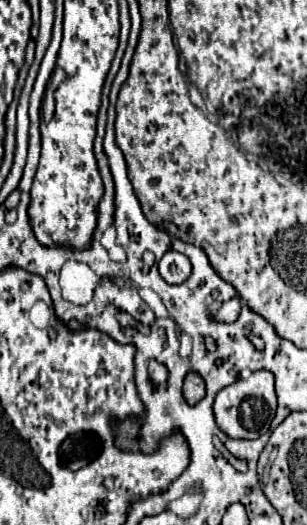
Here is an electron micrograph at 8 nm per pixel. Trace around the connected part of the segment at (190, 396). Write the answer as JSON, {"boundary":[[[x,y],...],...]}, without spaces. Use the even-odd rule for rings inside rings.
{"boundary":[[[188,373],[184,379],[184,399],[188,405],[196,405],[206,395],[204,381],[198,373]]]}

